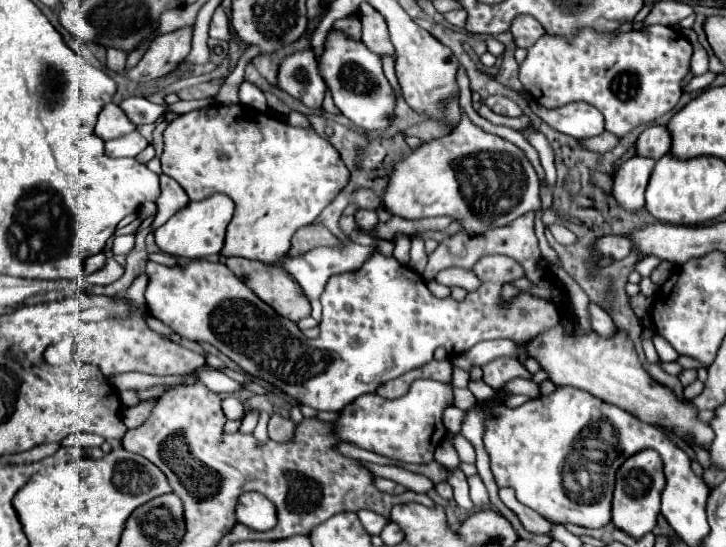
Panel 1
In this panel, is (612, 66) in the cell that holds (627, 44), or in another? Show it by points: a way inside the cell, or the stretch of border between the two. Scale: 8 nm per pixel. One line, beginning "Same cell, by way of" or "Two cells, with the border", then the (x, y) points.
Same cell, by way of (622, 59), (616, 68)

